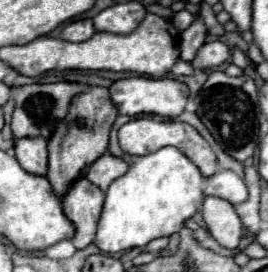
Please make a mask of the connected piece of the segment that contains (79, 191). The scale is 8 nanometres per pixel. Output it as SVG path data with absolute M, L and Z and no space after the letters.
M86 177L78 179L68 195L64 197L64 215L74 223L72 243L76 249L84 249L94 241L98 215L102 213L102 203L106 195L94 187Z

